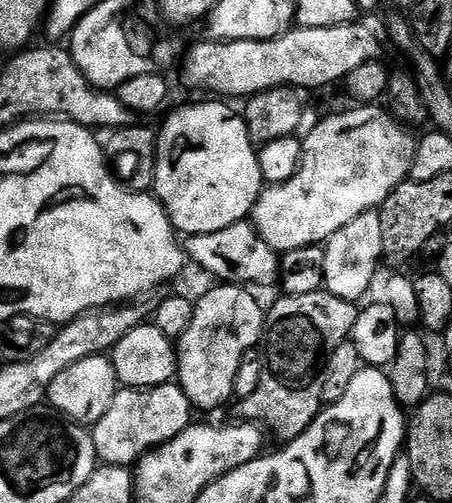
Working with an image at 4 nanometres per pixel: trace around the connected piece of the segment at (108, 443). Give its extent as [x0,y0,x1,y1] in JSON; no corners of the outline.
[91,382,194,467]

